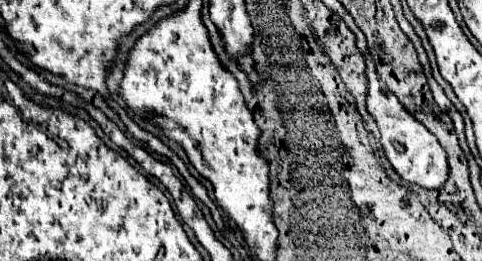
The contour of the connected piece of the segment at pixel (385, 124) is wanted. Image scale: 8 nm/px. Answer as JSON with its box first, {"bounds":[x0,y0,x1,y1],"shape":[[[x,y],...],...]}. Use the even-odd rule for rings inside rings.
{"bounds":[364,53,448,189],"shape":[[[368,53],[364,55],[364,59],[366,59],[366,79],[368,79],[366,109],[378,125],[378,131],[382,135],[380,143],[384,147],[390,165],[408,183],[416,183],[426,189],[440,189],[446,183],[446,175],[448,175],[448,159],[444,149],[440,147],[436,137],[422,123],[418,123],[392,93],[384,91],[384,87],[376,77],[374,59]]]}

